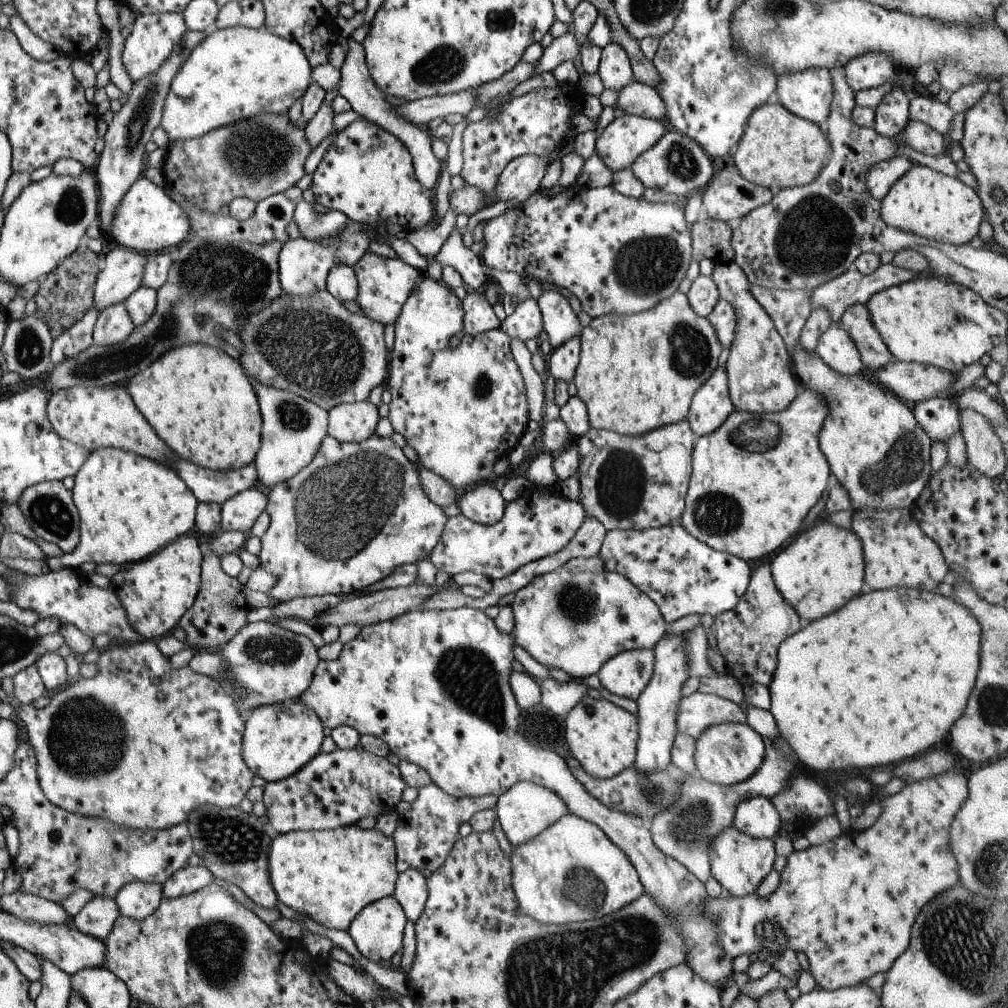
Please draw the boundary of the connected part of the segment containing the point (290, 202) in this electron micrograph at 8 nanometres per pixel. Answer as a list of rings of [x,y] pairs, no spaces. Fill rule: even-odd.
[[[289,187],[283,192],[268,196],[260,200],[254,208],[253,214],[244,221],[235,220],[231,215],[221,216],[217,213],[206,213],[200,211],[194,205],[191,205],[184,199],[178,192],[169,188],[170,198],[173,199],[177,205],[187,214],[190,220],[190,230],[192,234],[199,235],[205,240],[218,240],[225,243],[249,243],[249,244],[263,244],[270,243],[271,241],[279,241],[282,244],[289,240],[286,234],[286,226],[292,220],[292,212],[295,205],[302,199],[301,190],[296,187]]]

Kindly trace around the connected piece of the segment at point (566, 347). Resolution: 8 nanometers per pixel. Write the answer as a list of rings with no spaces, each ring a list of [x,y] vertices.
[[[569,338],[553,349],[546,370],[554,379],[571,382],[580,355],[580,338]]]

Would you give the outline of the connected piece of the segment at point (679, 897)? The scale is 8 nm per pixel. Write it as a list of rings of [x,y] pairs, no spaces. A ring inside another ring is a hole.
[[[468,606],[457,607],[456,609],[427,609],[425,611],[413,609],[393,617],[392,619],[360,627],[360,631],[355,638],[342,644],[342,648],[337,658],[330,661],[319,659],[317,666],[314,668],[312,681],[309,683],[309,686],[292,701],[299,702],[306,707],[309,707],[315,712],[317,718],[319,718],[321,724],[325,726],[325,728],[332,729],[338,726],[347,725],[353,728],[353,730],[356,730],[360,735],[371,734],[371,736],[376,736],[379,740],[383,740],[383,742],[387,744],[387,748],[391,754],[395,754],[401,761],[407,761],[422,768],[430,776],[430,782],[449,796],[473,798],[485,795],[495,795],[498,797],[517,781],[529,781],[553,791],[559,798],[561,798],[562,802],[565,803],[569,815],[581,817],[586,821],[592,822],[595,826],[598,826],[603,831],[603,834],[617,846],[617,848],[620,848],[621,852],[625,853],[625,856],[627,856],[629,862],[633,865],[633,868],[638,874],[638,879],[644,888],[644,892],[655,901],[655,904],[665,915],[668,915],[673,920],[672,924],[676,927],[676,930],[682,938],[682,944],[686,947],[686,953],[684,954],[685,960],[683,963],[685,963],[693,971],[693,974],[696,974],[701,980],[716,986],[717,989],[722,991],[727,976],[733,973],[731,970],[732,960],[718,945],[718,932],[713,920],[706,917],[702,911],[702,903],[707,896],[703,883],[700,880],[695,879],[682,864],[679,864],[676,860],[671,859],[667,855],[663,855],[662,852],[654,846],[649,830],[643,826],[639,817],[625,814],[619,810],[614,811],[603,806],[601,802],[596,798],[593,798],[593,796],[591,796],[585,788],[582,787],[582,784],[571,774],[571,771],[563,758],[559,757],[553,750],[541,748],[538,745],[531,745],[531,743],[517,731],[519,711],[517,711],[517,703],[515,702],[508,683],[509,675],[513,672],[511,670],[511,662],[513,662],[513,644],[514,640],[511,634],[505,634],[500,630],[497,630],[494,622],[488,618],[482,610]]]

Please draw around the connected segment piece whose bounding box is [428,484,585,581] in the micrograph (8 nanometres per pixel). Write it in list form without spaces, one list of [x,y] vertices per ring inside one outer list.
[[[530,484],[514,500],[507,501],[502,517],[493,524],[482,525],[461,513],[447,517],[437,544],[428,556],[439,572],[449,576],[473,571],[490,581],[502,579],[527,563],[551,556],[567,546],[584,519],[579,501],[572,501],[557,492],[556,486],[547,491]]]

